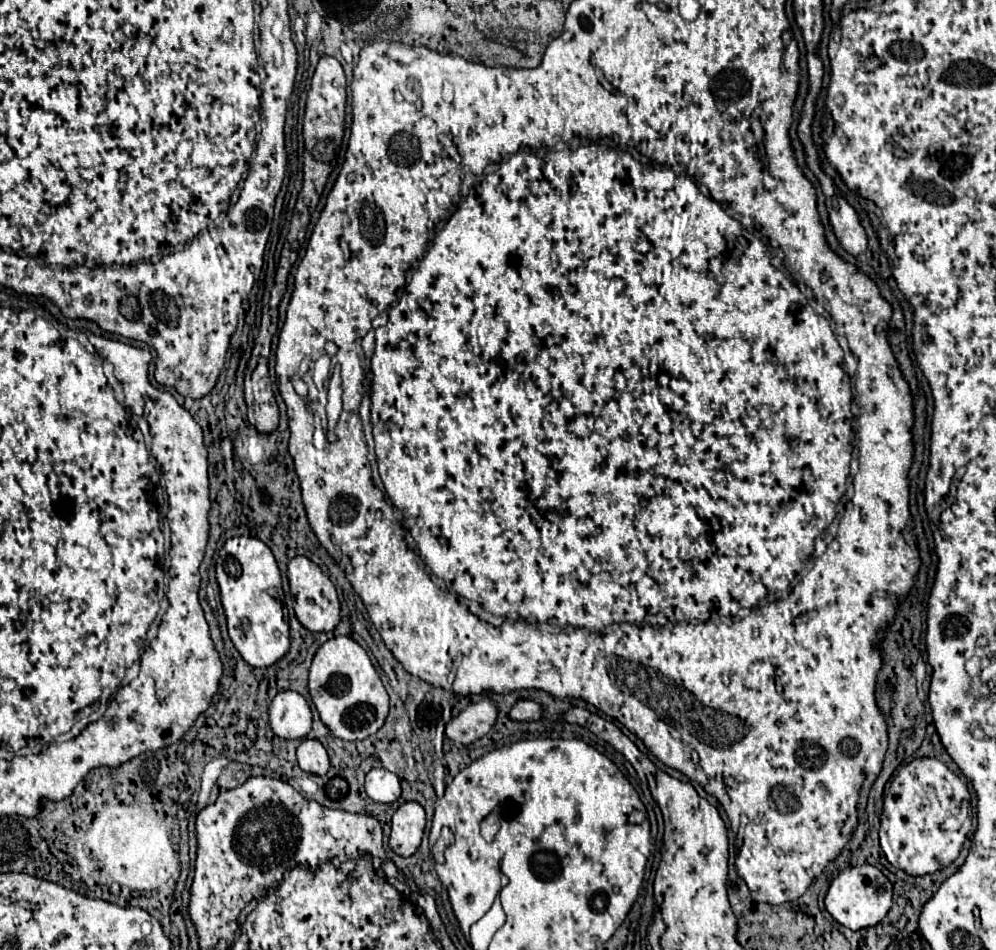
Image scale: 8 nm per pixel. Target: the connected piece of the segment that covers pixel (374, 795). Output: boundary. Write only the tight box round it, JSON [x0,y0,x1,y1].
[365,769,401,803]

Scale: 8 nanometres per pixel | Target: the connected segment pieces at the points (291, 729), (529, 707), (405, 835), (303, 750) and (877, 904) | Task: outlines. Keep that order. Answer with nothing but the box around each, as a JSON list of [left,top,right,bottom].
[[269,691,311,739],[509,699,545,721],[389,801,425,857],[297,739,329,775],[825,865,893,931]]

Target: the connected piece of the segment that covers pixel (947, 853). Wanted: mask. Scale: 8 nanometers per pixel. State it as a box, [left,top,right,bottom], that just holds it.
[879,757,971,875]

